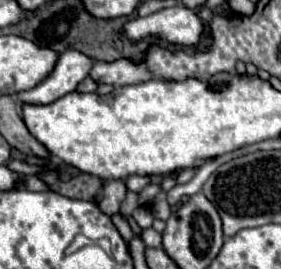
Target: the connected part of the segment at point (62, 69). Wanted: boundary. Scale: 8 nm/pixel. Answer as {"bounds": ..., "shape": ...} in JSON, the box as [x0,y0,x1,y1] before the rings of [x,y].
{"bounds":[19,50,93,104],"shape":[[[67,50],[59,56],[59,62],[55,70],[33,90],[21,92],[19,100],[29,104],[51,104],[57,98],[69,94],[75,90],[83,78],[89,76],[93,58],[87,58],[85,54],[79,54],[79,50]]]}

